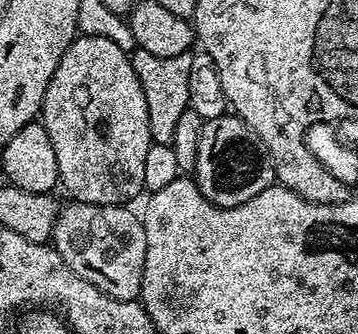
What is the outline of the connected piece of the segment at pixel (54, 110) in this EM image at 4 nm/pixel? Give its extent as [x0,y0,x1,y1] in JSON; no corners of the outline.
[40,35,152,206]

